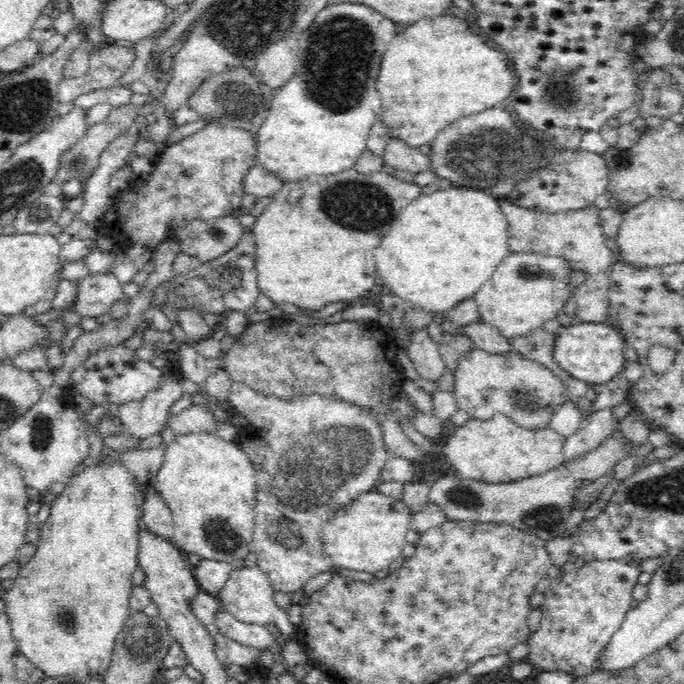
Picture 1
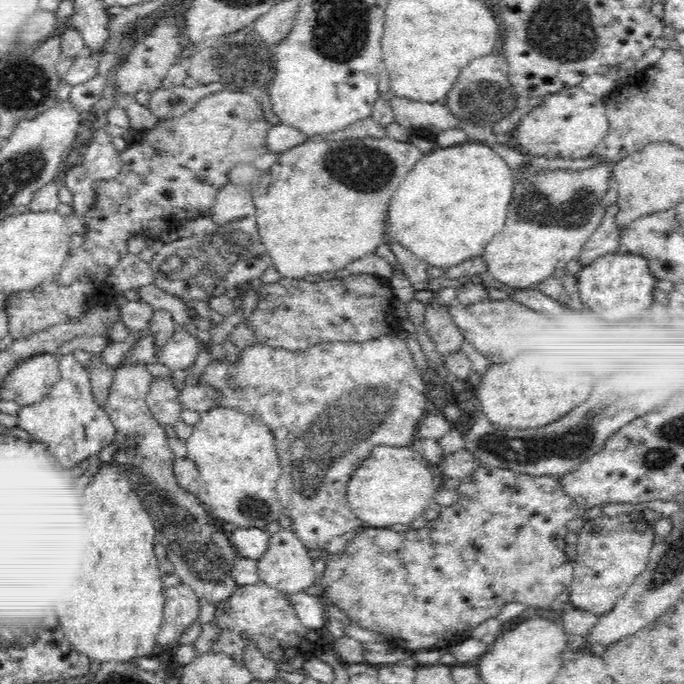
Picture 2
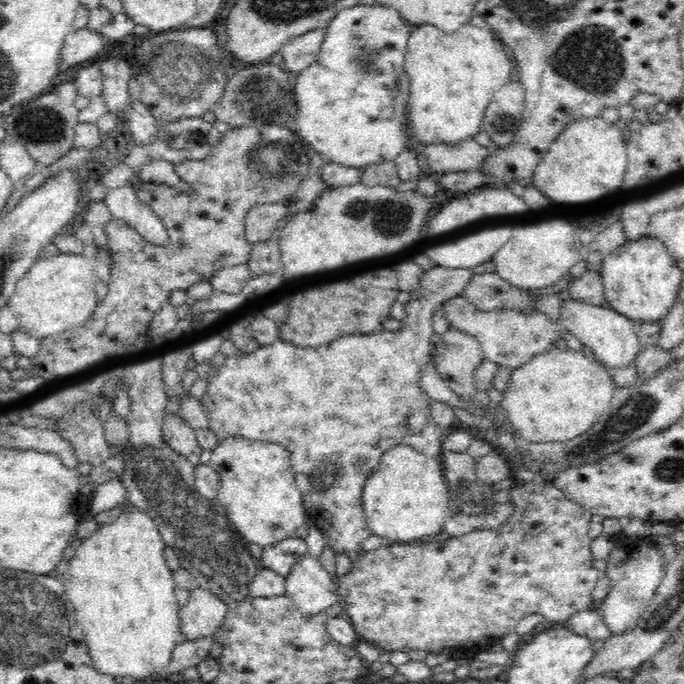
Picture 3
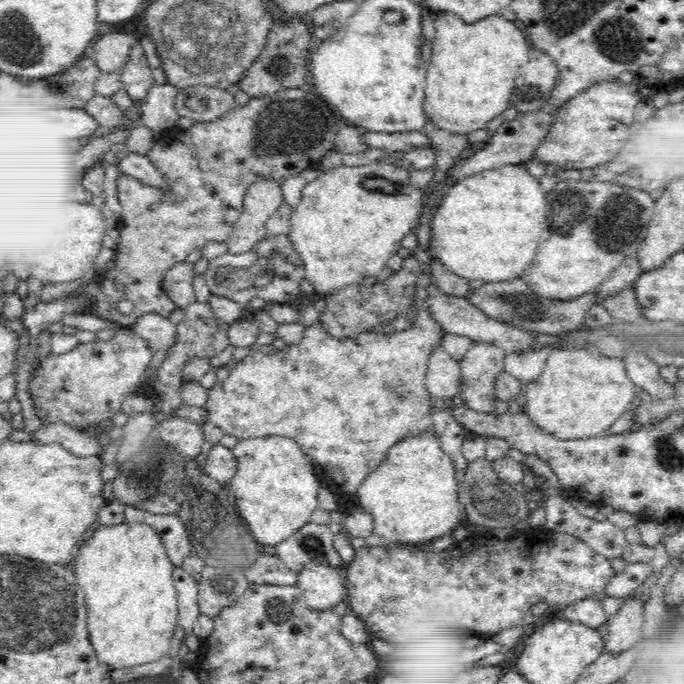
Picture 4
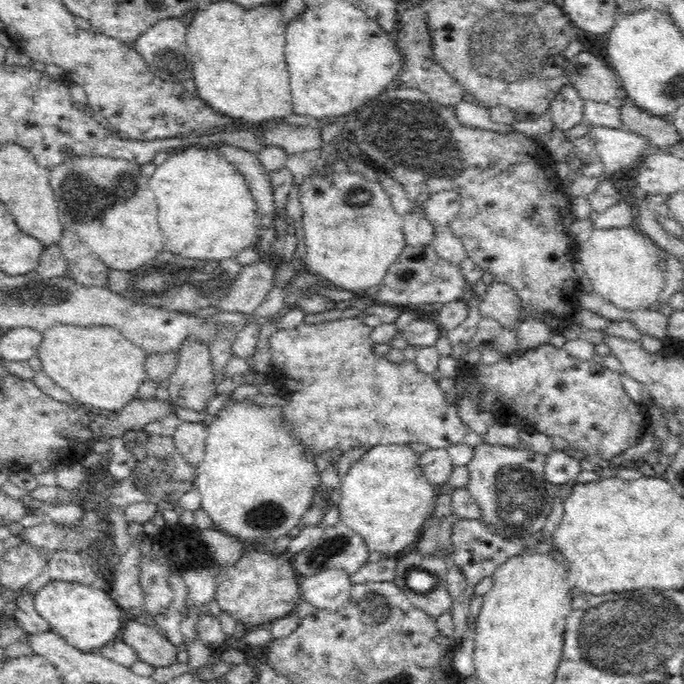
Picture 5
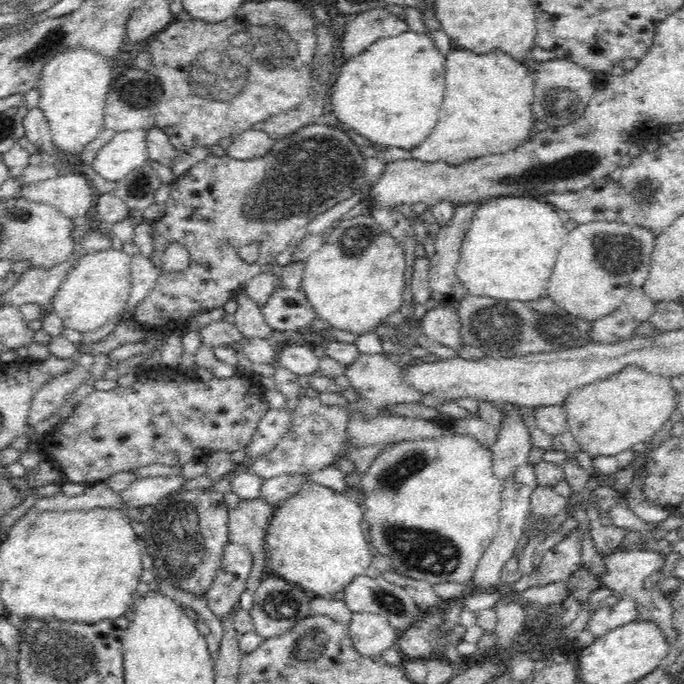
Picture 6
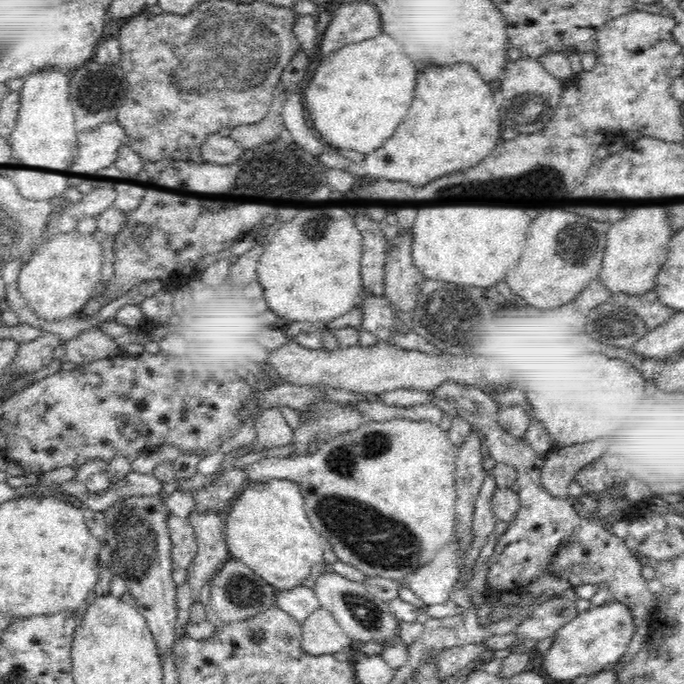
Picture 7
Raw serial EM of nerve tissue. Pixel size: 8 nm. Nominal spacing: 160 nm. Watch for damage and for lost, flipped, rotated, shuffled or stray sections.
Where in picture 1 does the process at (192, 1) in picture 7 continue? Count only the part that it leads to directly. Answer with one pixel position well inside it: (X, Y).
(132, 19)

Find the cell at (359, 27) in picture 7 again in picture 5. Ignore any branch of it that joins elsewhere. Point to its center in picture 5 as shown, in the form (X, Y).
(382, 9)

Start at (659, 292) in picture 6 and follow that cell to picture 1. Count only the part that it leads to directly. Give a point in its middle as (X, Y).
(662, 231)

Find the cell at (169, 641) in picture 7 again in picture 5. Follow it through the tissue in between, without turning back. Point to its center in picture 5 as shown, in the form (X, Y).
(508, 486)

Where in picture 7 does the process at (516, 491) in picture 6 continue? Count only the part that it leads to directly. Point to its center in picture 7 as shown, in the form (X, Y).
(433, 583)

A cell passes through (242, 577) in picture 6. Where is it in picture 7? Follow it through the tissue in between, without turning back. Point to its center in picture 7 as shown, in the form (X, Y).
(184, 540)

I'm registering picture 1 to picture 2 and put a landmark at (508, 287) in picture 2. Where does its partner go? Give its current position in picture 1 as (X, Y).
(494, 341)

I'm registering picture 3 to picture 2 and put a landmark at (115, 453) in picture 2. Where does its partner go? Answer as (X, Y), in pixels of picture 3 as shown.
(132, 461)

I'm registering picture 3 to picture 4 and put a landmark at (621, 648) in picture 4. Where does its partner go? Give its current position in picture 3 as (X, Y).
(618, 650)

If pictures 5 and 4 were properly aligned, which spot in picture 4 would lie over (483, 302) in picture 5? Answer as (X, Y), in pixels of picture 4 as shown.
(201, 294)

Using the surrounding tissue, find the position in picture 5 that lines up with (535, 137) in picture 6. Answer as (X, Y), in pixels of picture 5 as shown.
(185, 94)

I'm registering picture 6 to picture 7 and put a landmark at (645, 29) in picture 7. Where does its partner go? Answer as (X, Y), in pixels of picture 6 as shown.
(680, 25)

